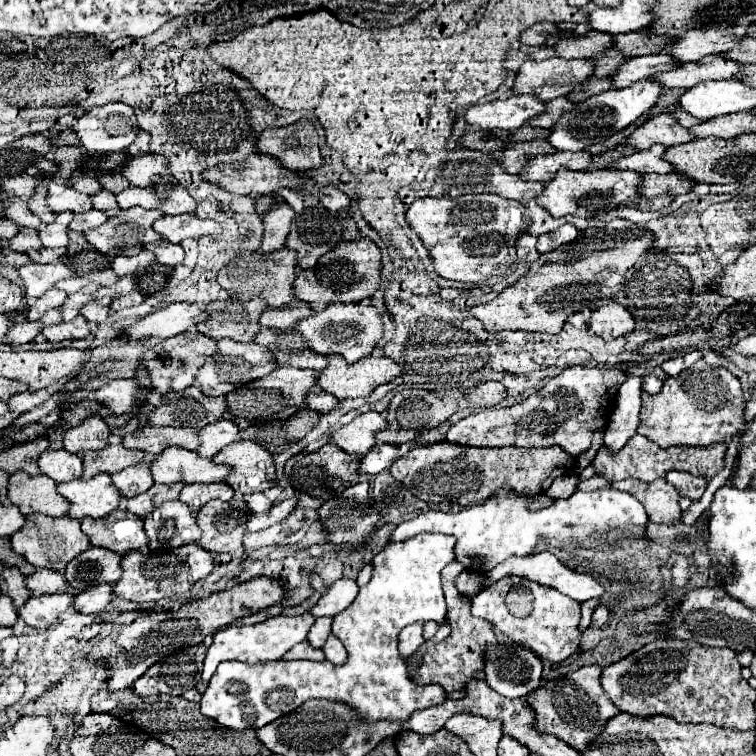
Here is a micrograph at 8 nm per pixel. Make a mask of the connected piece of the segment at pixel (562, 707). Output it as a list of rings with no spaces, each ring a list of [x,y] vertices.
[[[591,664],[591,666],[581,666],[575,672],[569,672],[561,678],[547,680],[543,686],[533,690],[527,698],[527,706],[535,714],[533,730],[537,734],[551,734],[581,754],[587,752],[597,738],[607,726],[607,722],[619,714],[619,708],[607,698],[603,686],[601,686],[601,666]]]

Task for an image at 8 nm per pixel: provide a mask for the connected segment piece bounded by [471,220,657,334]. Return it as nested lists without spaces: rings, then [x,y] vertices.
[[[613,220],[609,224],[605,224],[605,228],[587,228],[585,232],[581,232],[577,236],[577,240],[573,240],[573,244],[565,244],[549,254],[541,254],[539,260],[533,262],[531,270],[527,272],[527,276],[523,276],[519,282],[515,282],[513,286],[509,286],[499,298],[487,302],[487,304],[479,304],[471,308],[471,314],[475,318],[479,318],[485,326],[485,330],[495,332],[495,330],[529,330],[529,332],[547,332],[547,334],[559,334],[565,320],[575,314],[581,312],[585,308],[595,310],[611,300],[619,302],[619,292],[621,292],[621,302],[627,300],[627,296],[623,294],[623,288],[627,284],[627,272],[635,266],[635,262],[649,252],[655,246],[655,234],[651,234],[649,230],[637,228],[637,224],[633,224],[631,220]]]

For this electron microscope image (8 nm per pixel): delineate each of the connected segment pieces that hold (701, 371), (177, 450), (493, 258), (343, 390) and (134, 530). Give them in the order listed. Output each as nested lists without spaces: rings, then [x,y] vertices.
[[[697,362],[691,370],[679,374],[679,378],[667,378],[659,394],[651,396],[643,392],[641,398],[641,424],[637,434],[651,438],[661,448],[729,444],[735,436],[743,436],[747,428],[741,382],[727,368],[711,368],[705,362]]]
[[[171,446],[153,460],[151,470],[157,484],[211,484],[221,482],[231,472],[231,466],[215,464],[211,458],[203,458],[197,452],[181,446]]]
[[[465,194],[459,198],[419,198],[405,214],[425,248],[435,260],[435,272],[449,280],[479,286],[493,276],[501,276],[515,264],[517,238],[529,224],[529,210],[519,200],[501,198],[497,194]]]
[[[331,354],[327,370],[319,372],[319,386],[335,398],[345,400],[369,396],[379,384],[387,384],[403,374],[403,368],[391,358],[367,356],[355,364],[347,364],[343,358]]]
[[[125,510],[115,512],[107,518],[83,518],[81,520],[83,532],[91,538],[91,546],[107,548],[117,554],[125,554],[129,550],[145,550],[147,548],[147,534],[143,530],[143,520],[131,518]]]

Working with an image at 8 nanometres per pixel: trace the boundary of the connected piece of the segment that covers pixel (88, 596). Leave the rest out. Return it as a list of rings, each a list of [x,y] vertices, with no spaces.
[[[113,584],[91,586],[91,590],[83,590],[75,596],[75,610],[81,614],[97,614],[101,612],[113,598]]]

